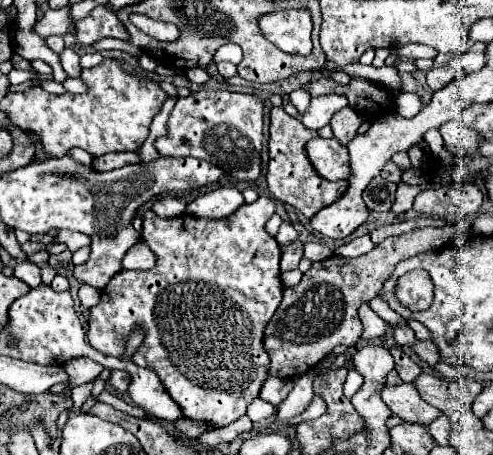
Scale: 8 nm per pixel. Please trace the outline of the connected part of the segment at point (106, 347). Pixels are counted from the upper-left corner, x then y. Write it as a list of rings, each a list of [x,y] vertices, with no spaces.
[[[258,197],[254,203],[244,203],[236,213],[232,213],[226,219],[214,219],[214,221],[204,221],[204,219],[196,219],[196,217],[188,217],[188,215],[180,215],[174,219],[162,219],[156,213],[146,213],[144,215],[144,229],[140,233],[140,237],[152,245],[152,251],[156,255],[156,265],[148,271],[120,271],[116,273],[110,283],[104,289],[104,297],[100,299],[100,303],[96,307],[90,309],[90,321],[88,321],[88,341],[94,349],[98,349],[104,355],[114,355],[114,357],[122,357],[126,353],[126,343],[128,337],[134,329],[144,329],[144,341],[138,347],[138,351],[132,355],[132,363],[136,363],[138,367],[146,367],[156,371],[156,375],[160,377],[164,389],[168,391],[168,395],[174,399],[174,403],[180,407],[184,419],[190,421],[198,421],[198,423],[206,423],[212,429],[218,427],[226,427],[232,421],[240,419],[242,415],[246,415],[248,405],[258,397],[264,381],[268,379],[268,365],[270,365],[270,357],[262,345],[262,337],[264,337],[264,329],[268,325],[268,321],[272,319],[274,311],[278,309],[280,301],[282,301],[282,281],[280,281],[280,245],[276,243],[276,239],[266,231],[266,223],[268,219],[274,215],[276,211],[276,203],[270,197]]]

